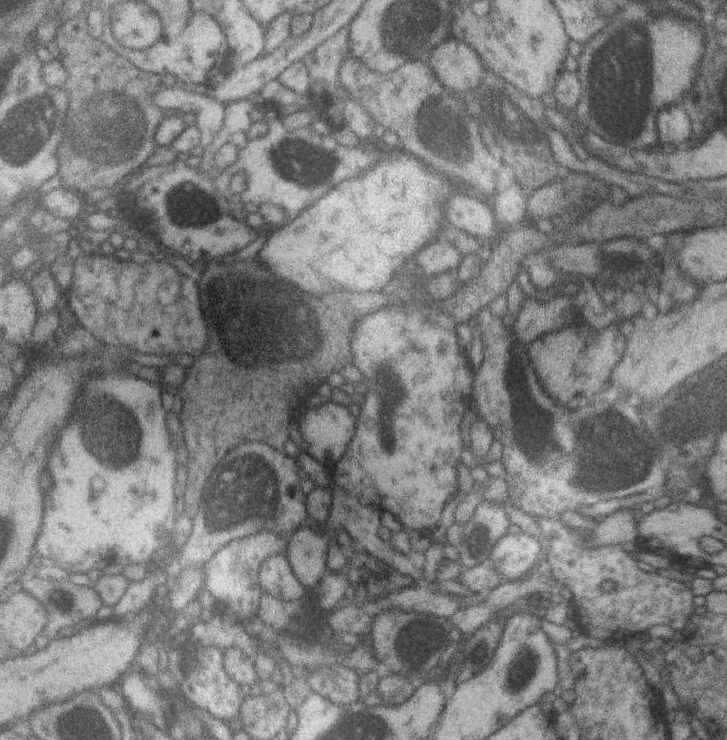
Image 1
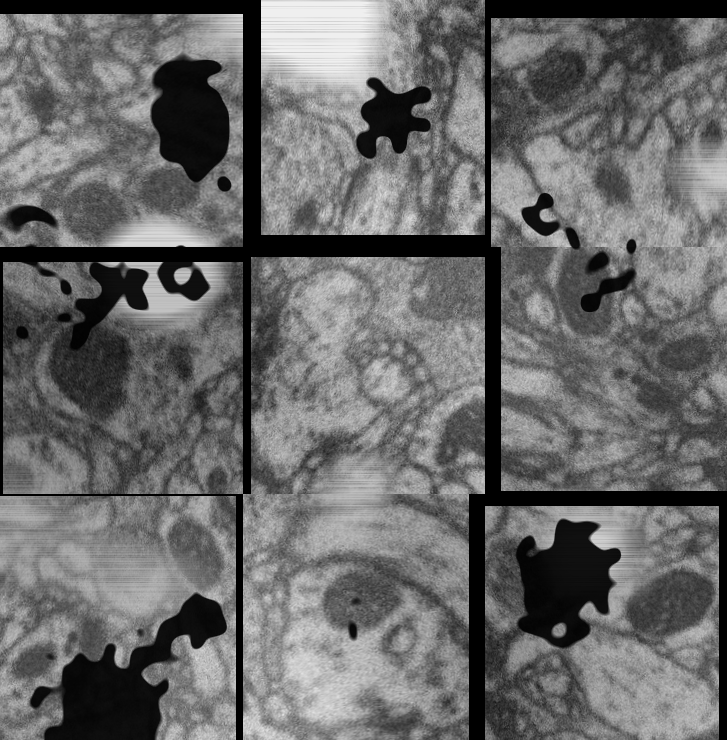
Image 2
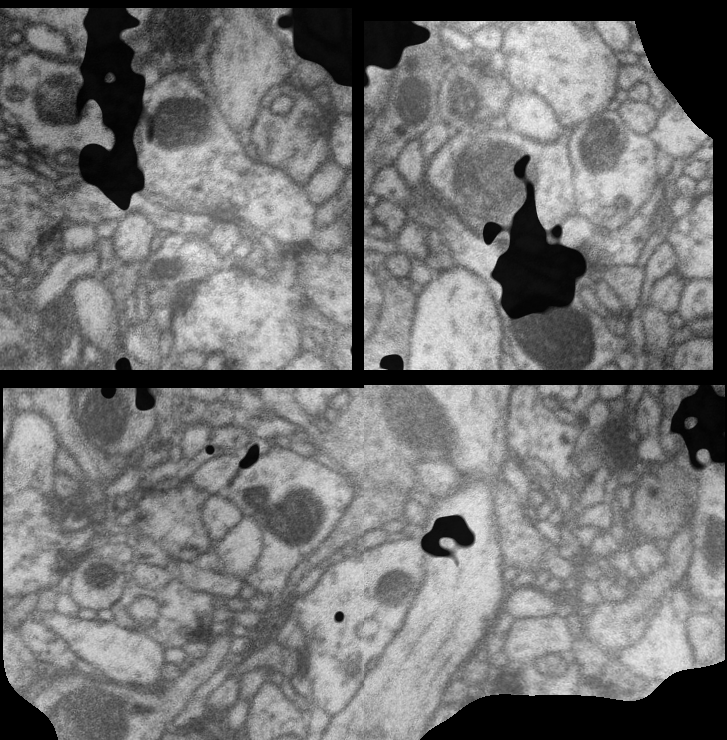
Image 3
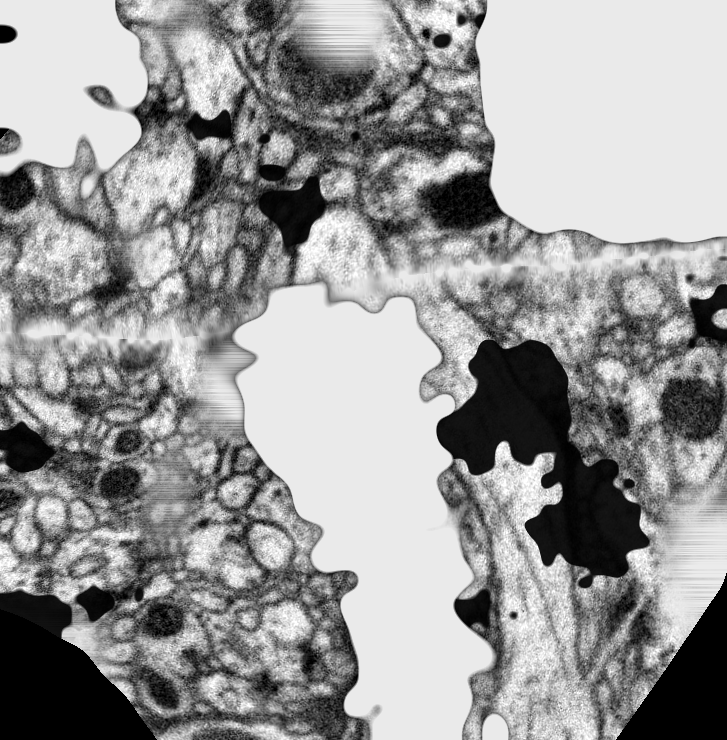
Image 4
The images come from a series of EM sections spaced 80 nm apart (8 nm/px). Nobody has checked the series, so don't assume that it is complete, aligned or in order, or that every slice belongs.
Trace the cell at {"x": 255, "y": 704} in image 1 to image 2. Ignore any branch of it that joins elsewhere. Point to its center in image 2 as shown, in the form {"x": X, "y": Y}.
{"x": 716, "y": 147}

